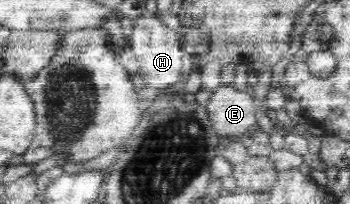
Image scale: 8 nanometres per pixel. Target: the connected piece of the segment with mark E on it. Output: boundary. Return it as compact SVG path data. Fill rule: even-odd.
M223 85L210 95L206 105L213 129L231 141L250 135L257 126L254 95Z

